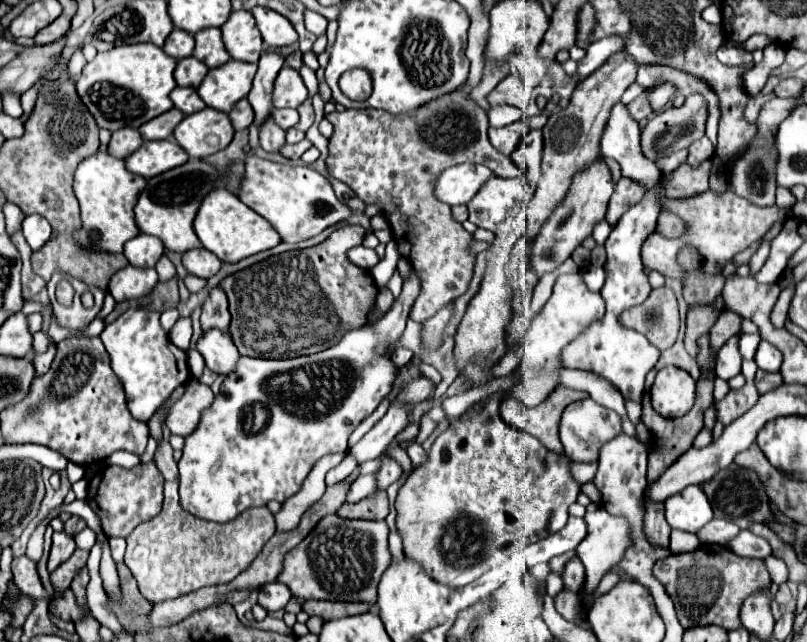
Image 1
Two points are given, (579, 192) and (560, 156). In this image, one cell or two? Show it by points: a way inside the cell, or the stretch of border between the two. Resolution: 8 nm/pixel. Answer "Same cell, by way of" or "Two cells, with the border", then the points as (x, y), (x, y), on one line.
Two cells, with the border (549, 218), (556, 210), (556, 207), (568, 195), (573, 178), (586, 169), (586, 167), (592, 165), (594, 161), (597, 161), (597, 158), (601, 157)

